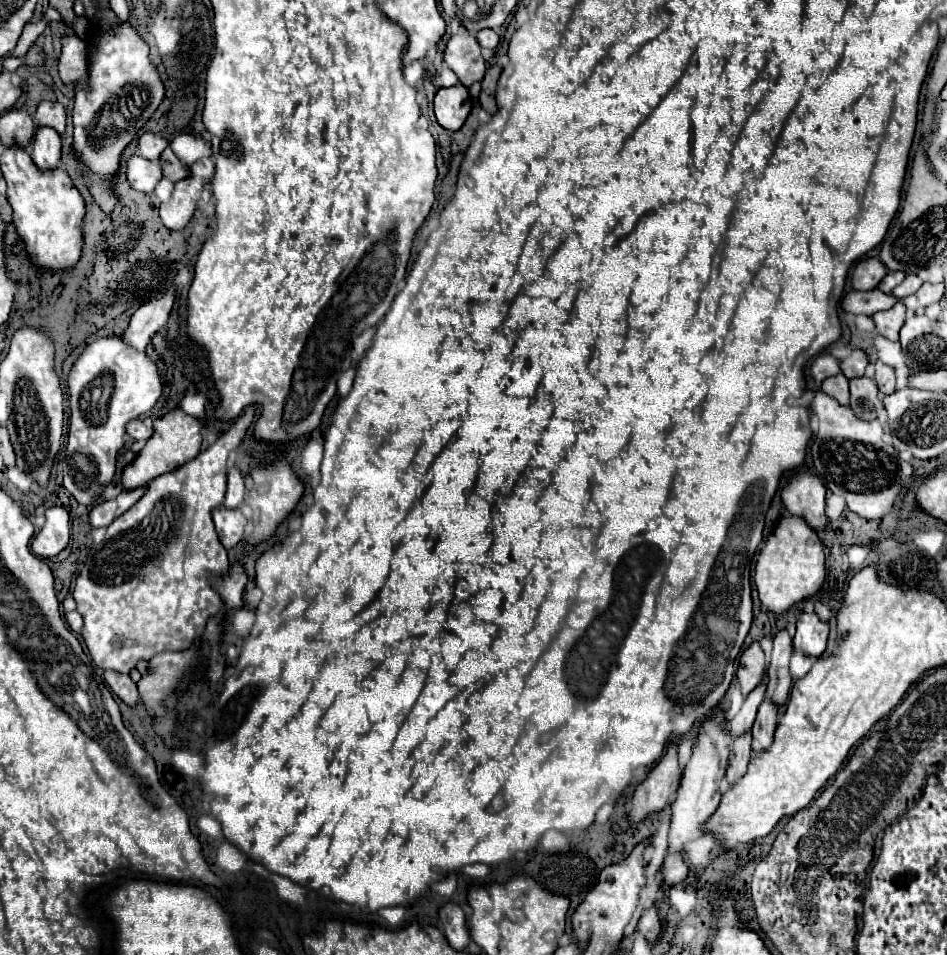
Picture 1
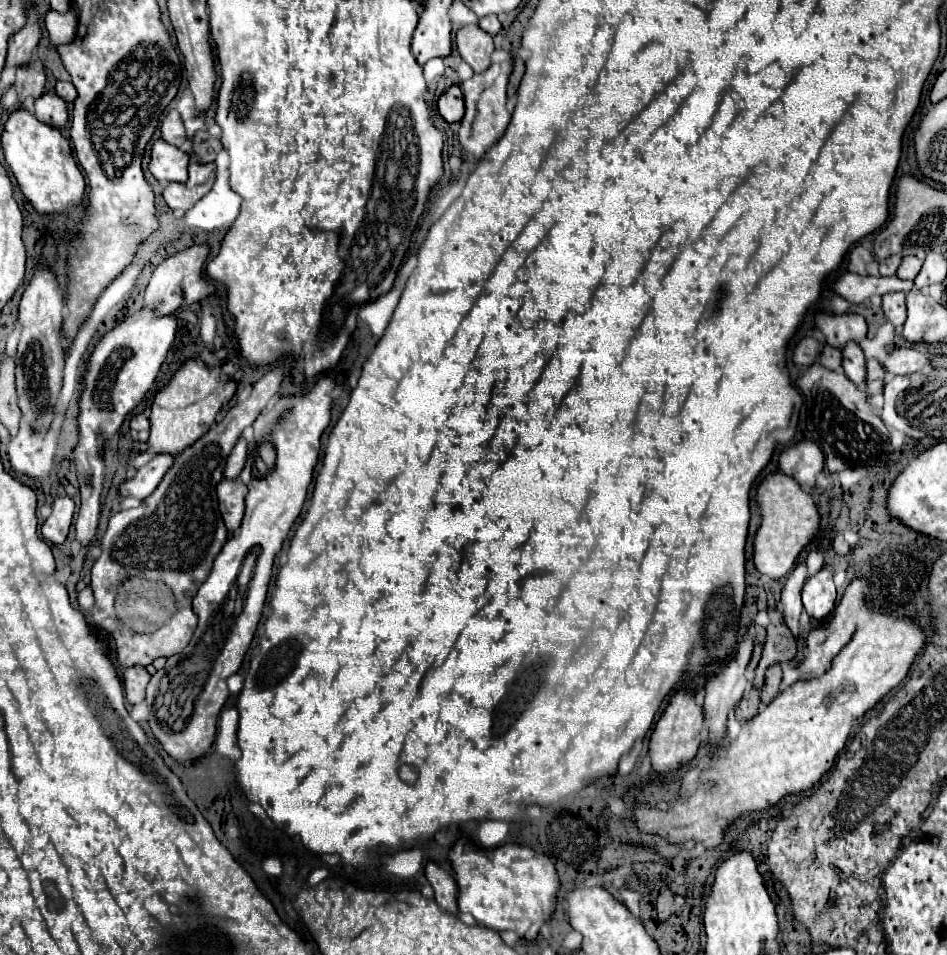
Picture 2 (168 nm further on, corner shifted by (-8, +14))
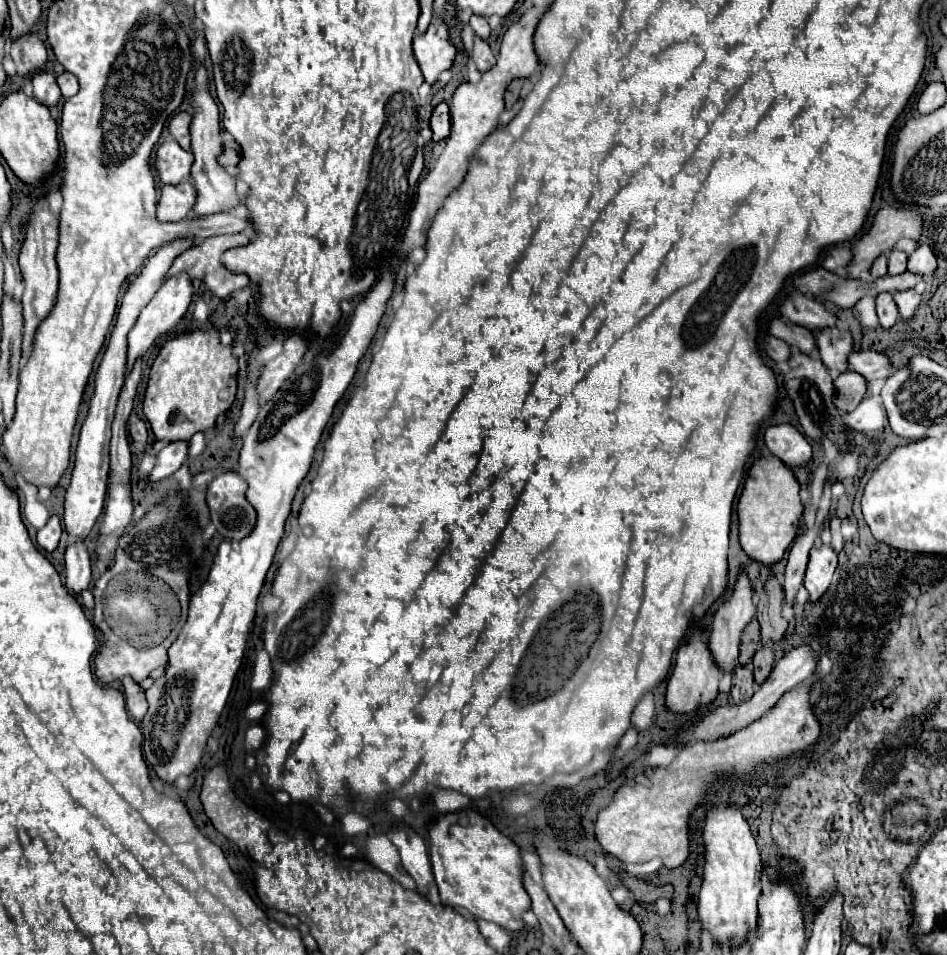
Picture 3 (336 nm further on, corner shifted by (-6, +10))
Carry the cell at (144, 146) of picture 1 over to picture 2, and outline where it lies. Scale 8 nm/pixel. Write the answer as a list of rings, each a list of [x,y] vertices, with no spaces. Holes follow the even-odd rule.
[[[171,110],[167,114],[167,118],[161,124],[161,136],[165,142],[173,144],[173,146],[181,146],[183,142],[187,142],[187,134],[185,134],[185,126],[183,120],[179,116],[177,110]]]

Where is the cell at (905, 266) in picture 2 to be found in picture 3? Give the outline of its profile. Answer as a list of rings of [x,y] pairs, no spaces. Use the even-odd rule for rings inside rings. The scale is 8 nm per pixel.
[[[893,250],[889,254],[889,274],[895,276],[895,274],[903,274],[903,272],[907,272],[907,254],[901,250]]]

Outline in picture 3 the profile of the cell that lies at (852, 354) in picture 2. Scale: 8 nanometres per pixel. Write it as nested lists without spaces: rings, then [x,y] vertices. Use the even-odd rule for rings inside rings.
[[[829,328],[815,334],[819,344],[819,354],[823,364],[827,364],[829,370],[835,370],[839,374],[849,370],[849,354],[853,352],[853,338],[849,330],[843,328]]]

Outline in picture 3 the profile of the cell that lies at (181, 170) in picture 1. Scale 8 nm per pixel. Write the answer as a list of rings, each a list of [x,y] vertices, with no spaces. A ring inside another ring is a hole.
[[[225,140],[223,142],[223,152],[219,154],[219,164],[223,164],[223,166],[237,166],[239,160],[241,160],[239,146],[233,140]]]

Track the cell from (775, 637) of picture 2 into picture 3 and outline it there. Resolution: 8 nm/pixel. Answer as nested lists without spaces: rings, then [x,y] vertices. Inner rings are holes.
[[[769,578],[765,584],[765,592],[757,606],[757,620],[761,624],[761,640],[763,644],[781,642],[787,632],[787,620],[781,616],[783,610],[783,588],[779,578]]]

